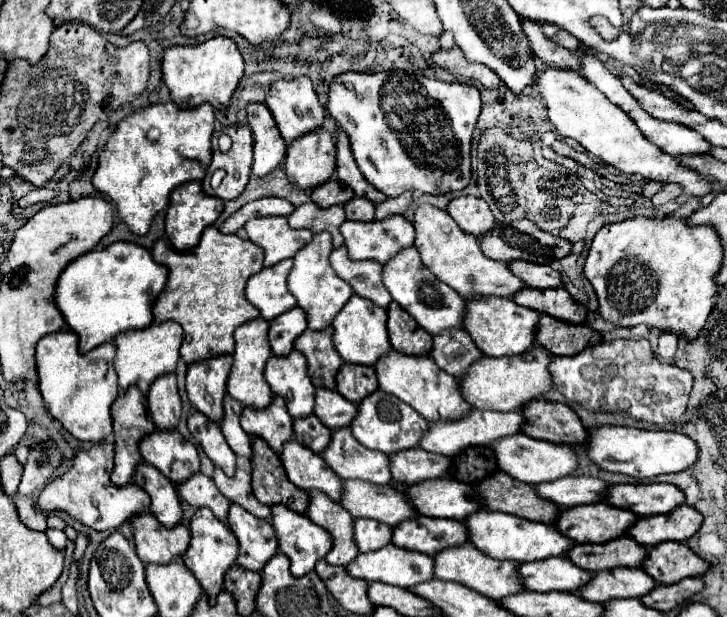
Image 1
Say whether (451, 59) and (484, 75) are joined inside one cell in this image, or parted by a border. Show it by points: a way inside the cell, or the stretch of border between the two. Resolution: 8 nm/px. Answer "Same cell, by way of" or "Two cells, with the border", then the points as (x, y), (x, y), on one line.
Same cell, by way of (466, 71)

